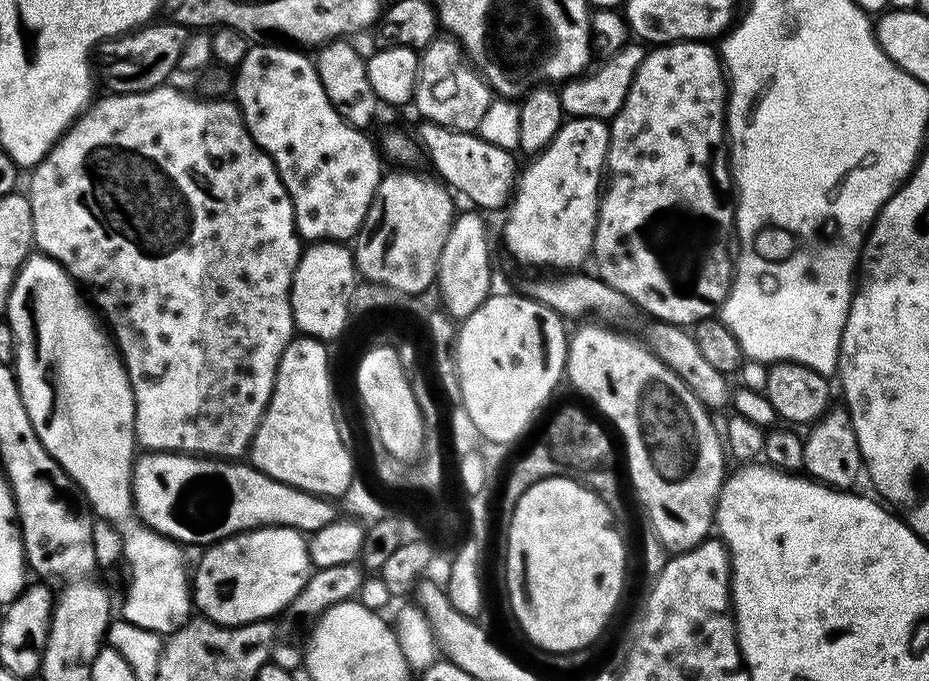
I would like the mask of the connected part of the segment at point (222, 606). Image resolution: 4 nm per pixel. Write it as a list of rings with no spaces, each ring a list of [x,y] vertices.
[[[253,528],[251,532],[237,532],[214,545],[203,549],[204,557],[200,565],[194,568],[194,579],[190,588],[194,593],[194,604],[201,617],[213,620],[230,628],[239,628],[241,624],[254,624],[276,618],[280,611],[291,609],[294,598],[306,586],[312,576],[314,565],[309,552],[309,541],[305,533],[296,528]]]

